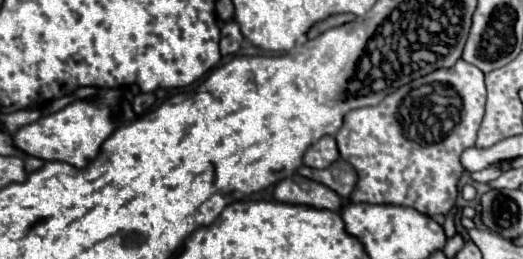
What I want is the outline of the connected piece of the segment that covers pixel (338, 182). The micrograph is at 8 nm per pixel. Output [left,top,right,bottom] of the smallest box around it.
[298,160,356,198]

